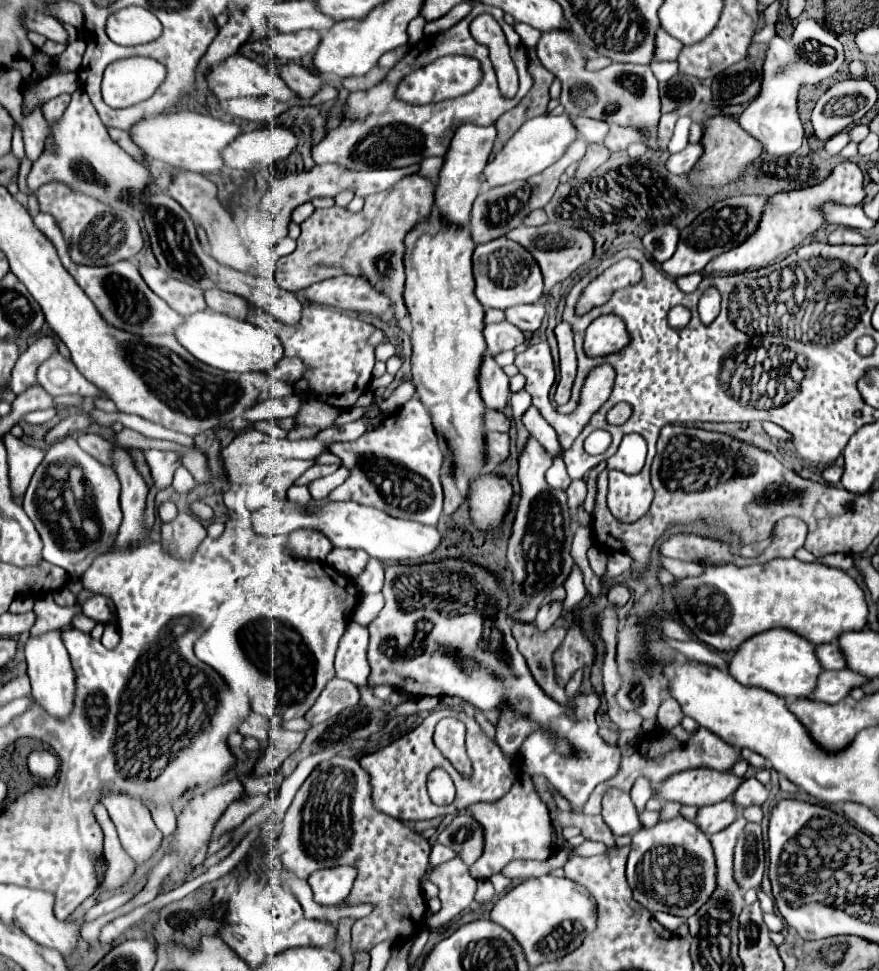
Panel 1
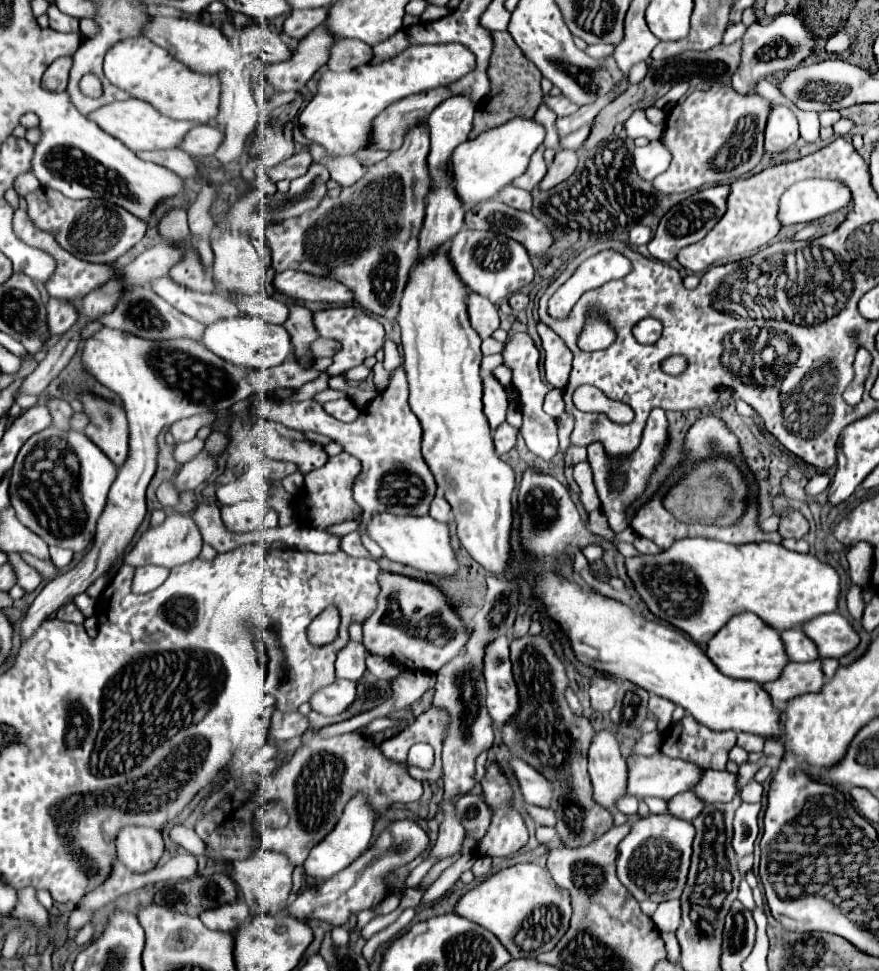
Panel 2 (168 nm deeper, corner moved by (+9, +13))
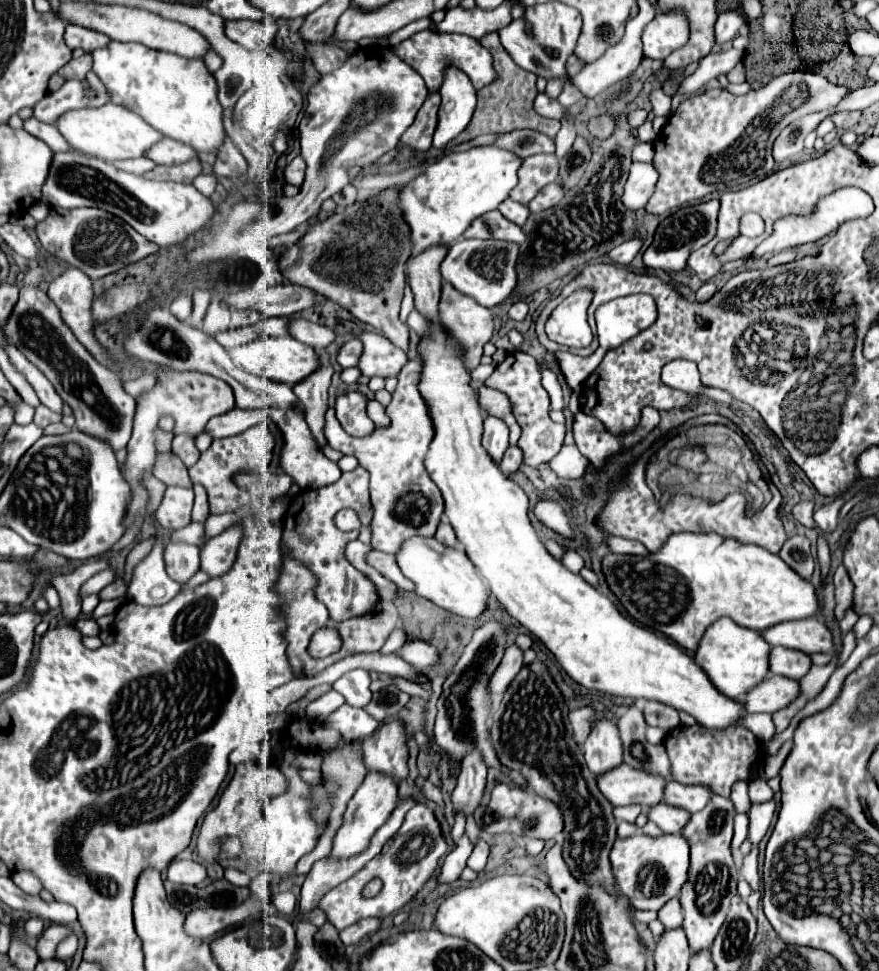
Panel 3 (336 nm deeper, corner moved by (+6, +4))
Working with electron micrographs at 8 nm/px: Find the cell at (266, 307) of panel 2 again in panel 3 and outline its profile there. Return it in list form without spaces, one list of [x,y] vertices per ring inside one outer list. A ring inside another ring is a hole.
[[[290,319],[290,337],[312,345],[312,347],[328,347],[334,341],[334,331],[304,319]]]

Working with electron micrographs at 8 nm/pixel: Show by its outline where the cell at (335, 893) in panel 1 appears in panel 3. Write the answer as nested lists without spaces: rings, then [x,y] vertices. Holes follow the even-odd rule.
[[[376,771],[368,773],[364,777],[362,785],[356,789],[354,797],[346,805],[346,811],[342,815],[344,821],[334,835],[332,851],[328,857],[350,859],[354,855],[360,855],[360,851],[366,851],[366,847],[370,845],[370,839],[374,837],[374,831],[378,831],[378,827],[382,827],[382,823],[386,823],[386,819],[390,817],[390,813],[394,811],[396,805],[398,805],[398,787],[396,787],[394,779],[384,773],[376,773]]]

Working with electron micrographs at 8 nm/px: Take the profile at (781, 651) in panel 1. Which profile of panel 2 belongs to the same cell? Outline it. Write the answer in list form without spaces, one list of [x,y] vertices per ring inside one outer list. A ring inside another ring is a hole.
[[[741,612],[731,618],[717,634],[707,642],[709,660],[717,666],[717,670],[729,678],[739,680],[755,680],[759,684],[771,682],[779,676],[779,670],[789,662],[783,642],[779,638],[779,632],[771,626],[767,626],[761,618],[757,618],[751,612]]]

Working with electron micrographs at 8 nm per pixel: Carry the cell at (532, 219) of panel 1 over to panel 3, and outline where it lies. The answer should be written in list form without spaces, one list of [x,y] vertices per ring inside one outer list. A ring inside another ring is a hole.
[[[506,199],[506,201],[498,207],[498,211],[500,211],[506,219],[510,219],[510,221],[514,221],[514,223],[518,223],[518,225],[524,225],[526,219],[528,219],[528,215],[530,215],[530,211],[528,211],[526,205],[522,205],[522,203],[518,203],[518,201],[512,201],[512,199]]]

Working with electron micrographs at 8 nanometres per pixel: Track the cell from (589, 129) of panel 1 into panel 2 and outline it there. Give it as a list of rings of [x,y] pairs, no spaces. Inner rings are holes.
[[[545,94],[545,96],[543,96],[543,102],[545,102],[545,106],[549,106],[557,116],[569,116],[569,114],[573,114],[573,112],[579,108],[577,104],[573,104],[573,102],[567,100],[565,96]]]

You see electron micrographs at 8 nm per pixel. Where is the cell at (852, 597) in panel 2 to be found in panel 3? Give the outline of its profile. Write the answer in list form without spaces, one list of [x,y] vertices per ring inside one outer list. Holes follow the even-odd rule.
[[[848,631],[848,633],[844,635],[844,649],[842,649],[840,657],[838,657],[838,666],[842,665],[844,661],[850,657],[850,653],[854,651],[854,647],[856,647],[856,635],[854,635],[854,631]]]

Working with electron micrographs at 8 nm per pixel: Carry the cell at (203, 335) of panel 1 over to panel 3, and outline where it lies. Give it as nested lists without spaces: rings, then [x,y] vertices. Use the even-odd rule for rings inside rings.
[[[288,335],[286,337],[258,337],[246,345],[230,349],[230,357],[240,369],[244,369],[248,373],[254,373],[254,375],[260,375],[260,377],[266,377],[272,381],[290,383],[290,385],[302,381],[318,367],[318,355],[316,355],[314,347],[300,343]]]

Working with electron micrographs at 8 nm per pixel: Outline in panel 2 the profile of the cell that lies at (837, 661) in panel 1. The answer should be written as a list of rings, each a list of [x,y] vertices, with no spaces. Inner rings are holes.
[[[781,630],[781,640],[785,644],[785,654],[791,662],[811,662],[819,658],[813,642],[799,630]]]

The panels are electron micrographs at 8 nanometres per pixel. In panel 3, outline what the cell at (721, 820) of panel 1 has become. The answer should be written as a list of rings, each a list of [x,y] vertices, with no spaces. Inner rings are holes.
[[[666,803],[654,805],[648,809],[648,819],[654,821],[664,833],[680,833],[682,827],[690,821],[690,813],[680,807],[670,807]]]

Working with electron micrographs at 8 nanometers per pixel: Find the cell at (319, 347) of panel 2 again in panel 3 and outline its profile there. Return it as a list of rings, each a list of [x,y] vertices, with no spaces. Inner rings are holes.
[[[354,337],[354,339],[346,341],[346,343],[340,347],[336,359],[338,359],[338,363],[340,363],[342,367],[356,367],[360,353],[362,353],[362,343]]]

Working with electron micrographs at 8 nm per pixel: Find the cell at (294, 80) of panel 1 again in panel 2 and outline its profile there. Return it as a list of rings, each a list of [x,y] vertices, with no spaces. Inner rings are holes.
[[[253,24],[243,28],[239,32],[239,40],[247,54],[263,60],[265,64],[285,62],[287,58],[291,58],[291,50],[283,42],[285,36],[271,32],[265,24]]]

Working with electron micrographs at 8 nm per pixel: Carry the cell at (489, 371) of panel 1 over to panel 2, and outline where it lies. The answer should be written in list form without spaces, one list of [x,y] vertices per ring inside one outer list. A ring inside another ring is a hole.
[[[493,376],[483,378],[483,412],[489,420],[491,430],[497,430],[505,422],[507,406],[509,402],[505,388]]]

